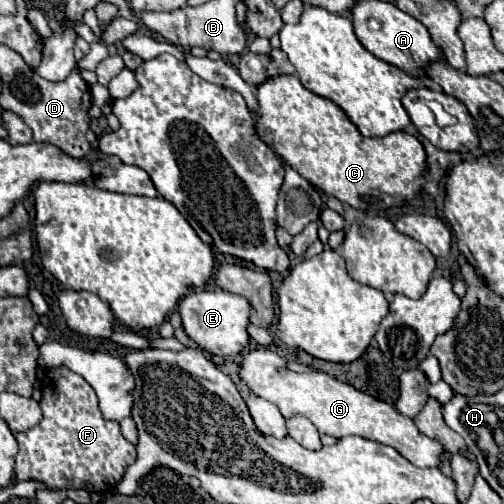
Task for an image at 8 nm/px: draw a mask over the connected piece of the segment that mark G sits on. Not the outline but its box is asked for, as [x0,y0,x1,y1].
[240,348,444,468]

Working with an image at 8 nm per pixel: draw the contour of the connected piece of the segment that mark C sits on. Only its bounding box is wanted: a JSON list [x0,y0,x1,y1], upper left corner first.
[256,76,428,212]

